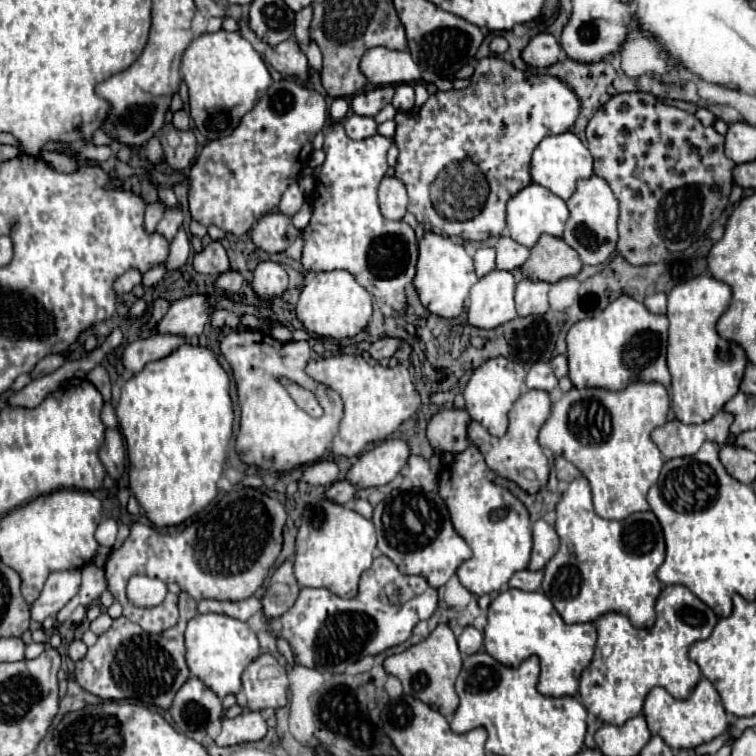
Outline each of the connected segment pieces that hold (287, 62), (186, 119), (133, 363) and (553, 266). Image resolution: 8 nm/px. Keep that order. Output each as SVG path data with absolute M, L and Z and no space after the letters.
M240 18L238 20L240 26L240 36L246 38L256 52L260 52L268 64L272 64L280 74L284 76L298 76L298 78L306 78L308 76L308 62L304 52L300 50L300 46L292 40L286 40L282 44L270 46L264 40L258 40L258 36L250 30L248 26L248 18Z
M178 110L174 112L172 116L172 124L178 128L178 130L188 130L190 128L190 114L186 110Z
M154 334L146 340L130 342L124 348L122 362L128 370L140 372L148 362L170 356L182 344L190 344L190 338L188 336L178 336L178 334Z
M540 236L540 240L530 248L530 256L526 264L522 264L520 272L524 278L534 282L558 282L568 276L576 276L582 268L582 262L562 238Z

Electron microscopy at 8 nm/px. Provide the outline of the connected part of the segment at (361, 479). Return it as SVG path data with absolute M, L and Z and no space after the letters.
M384 440L370 452L364 452L346 472L346 480L354 480L358 488L376 488L394 480L406 464L410 452L402 440Z

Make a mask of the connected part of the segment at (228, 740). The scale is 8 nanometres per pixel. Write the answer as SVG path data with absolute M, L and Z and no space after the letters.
M244 710L236 718L222 720L222 732L216 738L218 746L234 746L242 742L256 742L266 736L268 724L260 712Z

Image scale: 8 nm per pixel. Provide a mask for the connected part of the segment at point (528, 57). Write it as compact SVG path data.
M538 34L534 36L528 46L522 50L522 60L534 68L546 68L558 62L560 44L552 34Z

